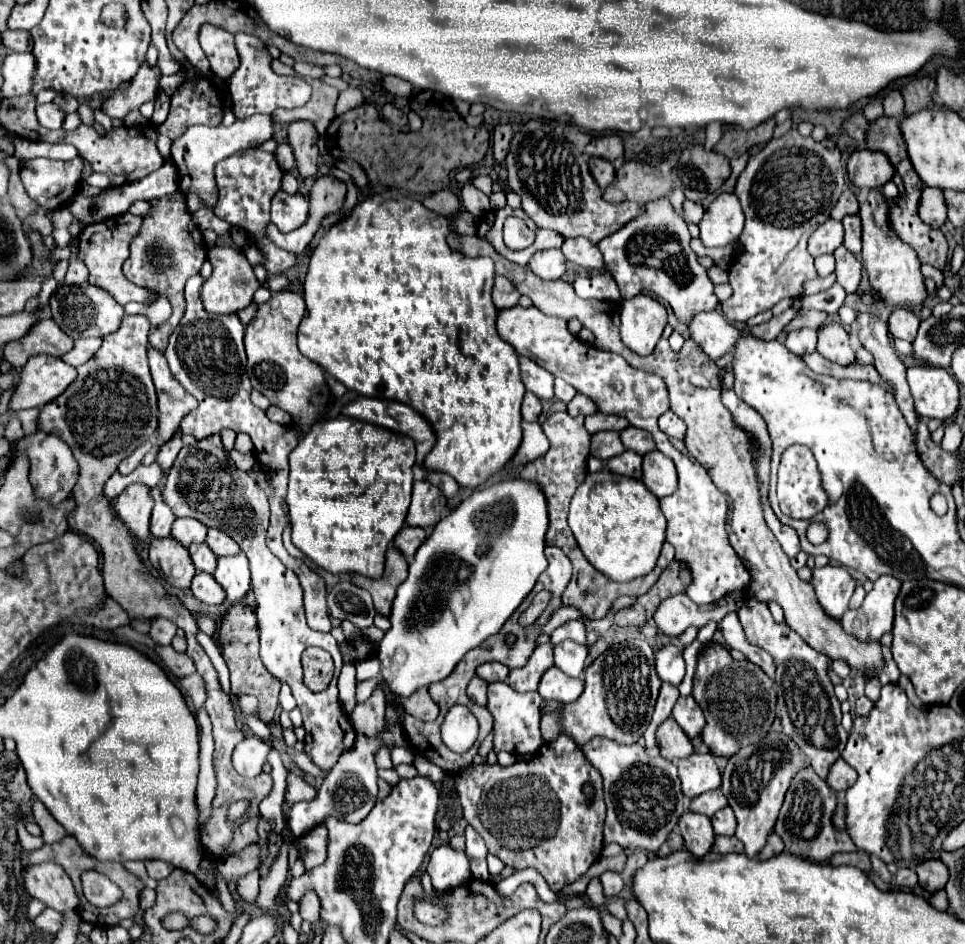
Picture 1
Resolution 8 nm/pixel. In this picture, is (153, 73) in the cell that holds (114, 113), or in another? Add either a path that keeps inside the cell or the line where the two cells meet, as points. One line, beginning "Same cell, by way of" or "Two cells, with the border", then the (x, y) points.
Same cell, by way of (132, 91)

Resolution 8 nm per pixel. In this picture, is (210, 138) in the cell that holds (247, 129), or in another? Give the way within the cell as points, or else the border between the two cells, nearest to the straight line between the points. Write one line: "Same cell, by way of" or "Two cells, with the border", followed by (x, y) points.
Same cell, by way of (230, 147)

